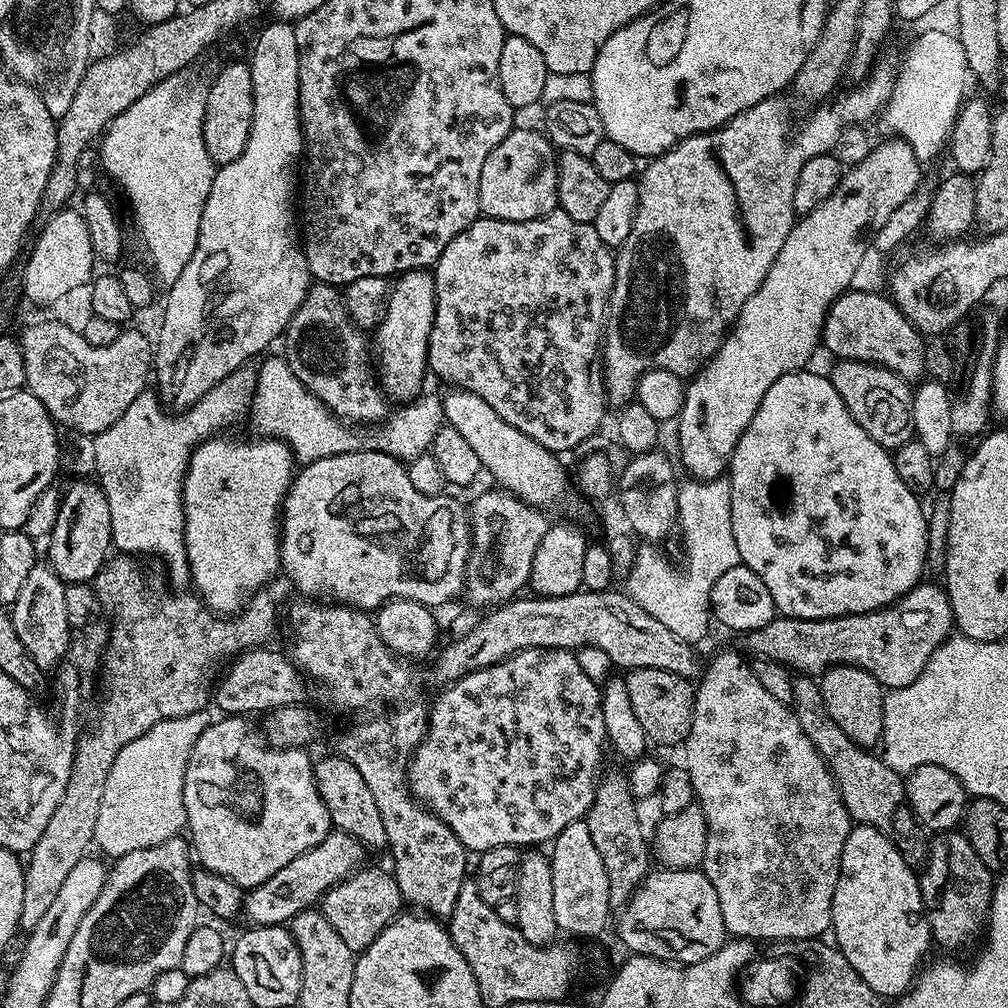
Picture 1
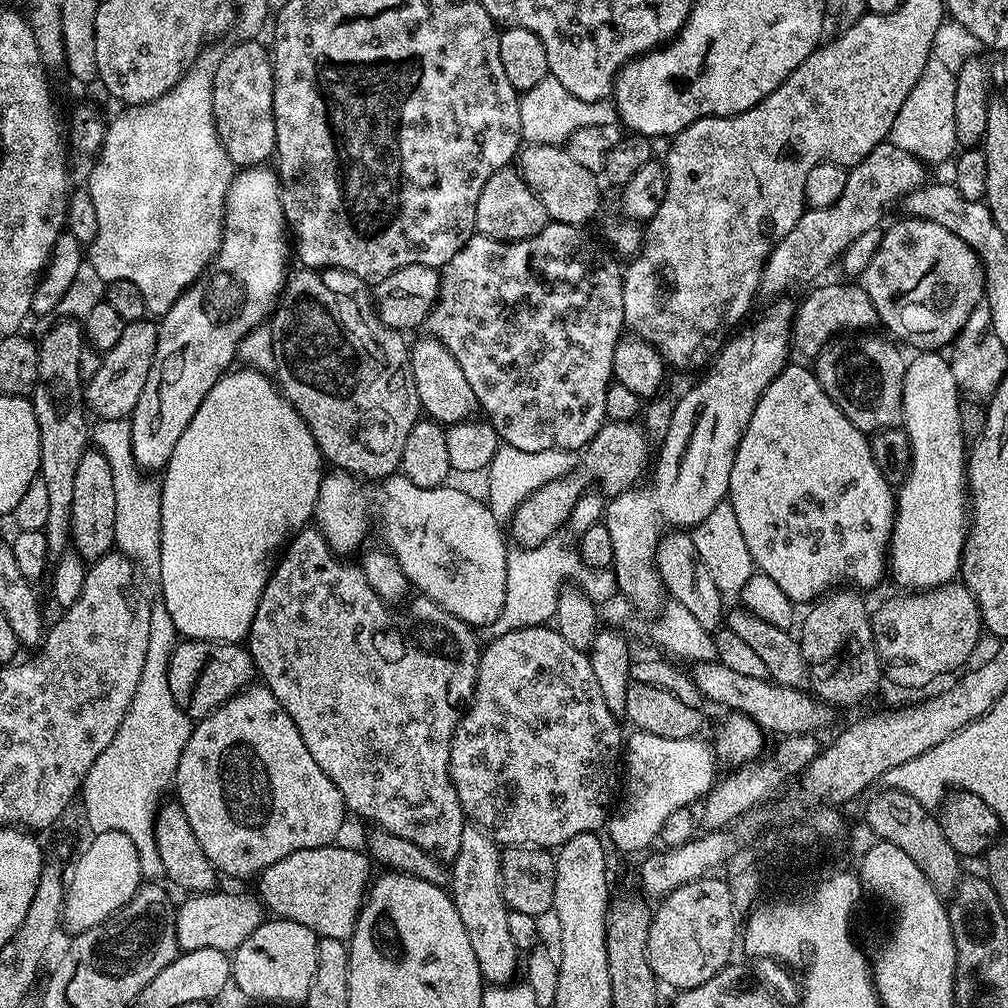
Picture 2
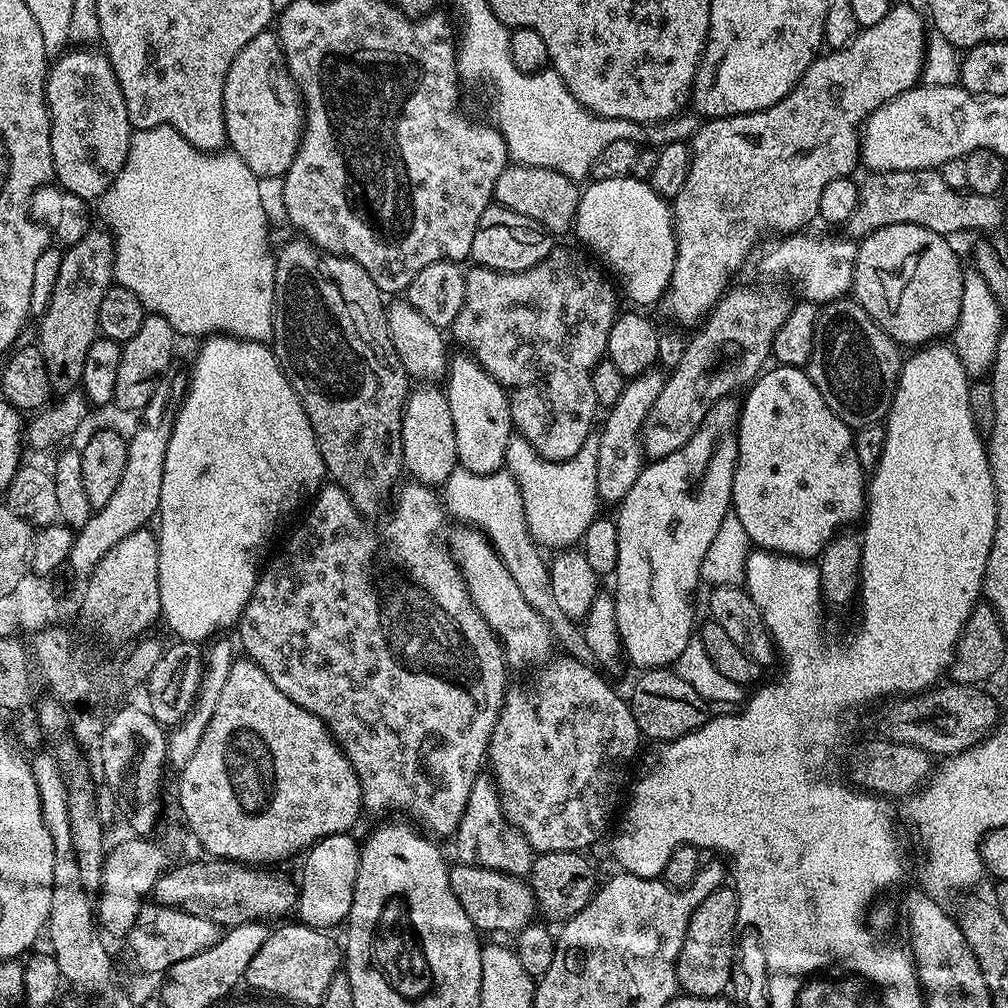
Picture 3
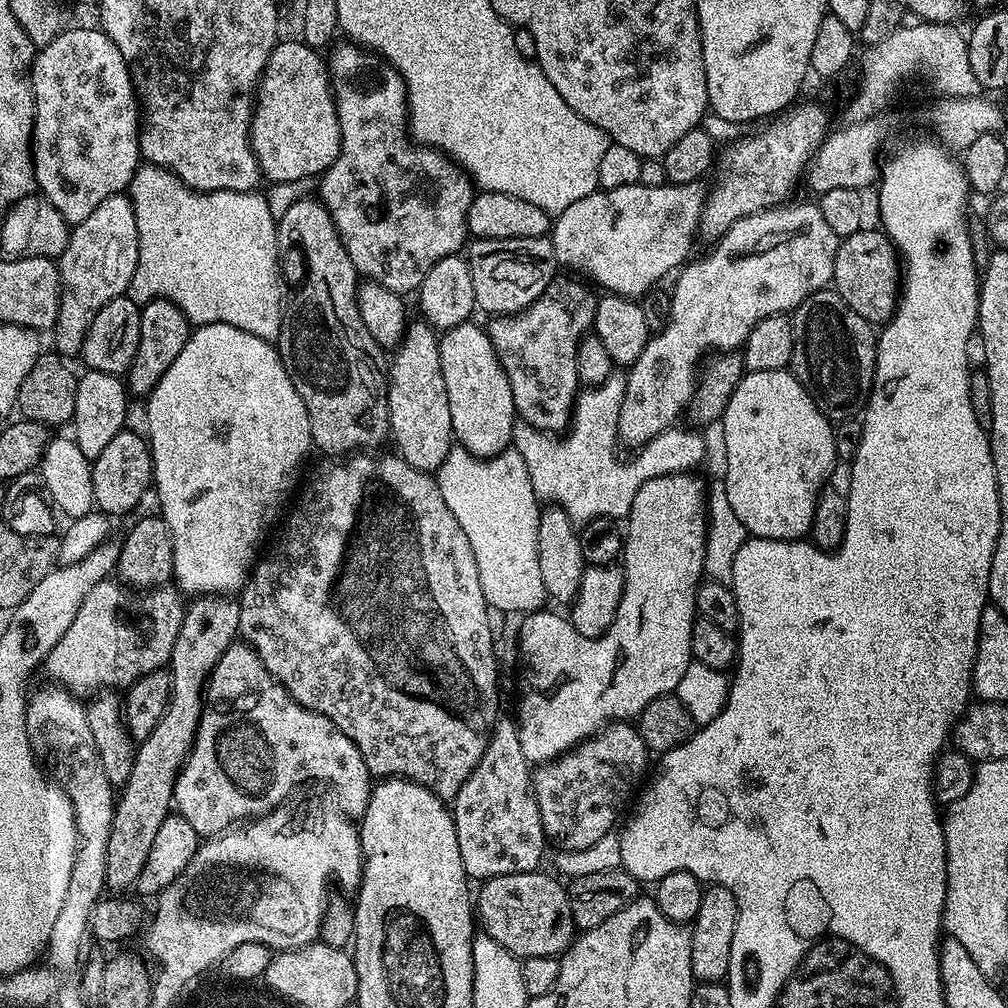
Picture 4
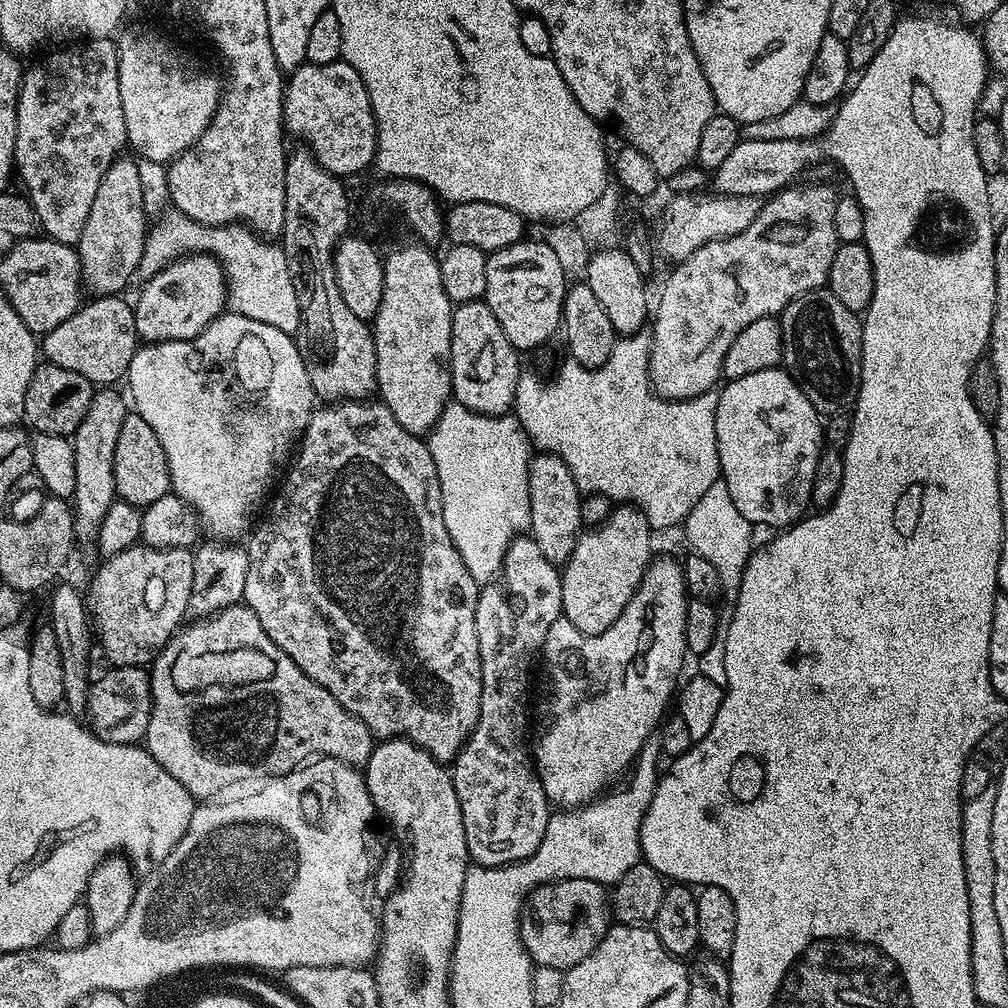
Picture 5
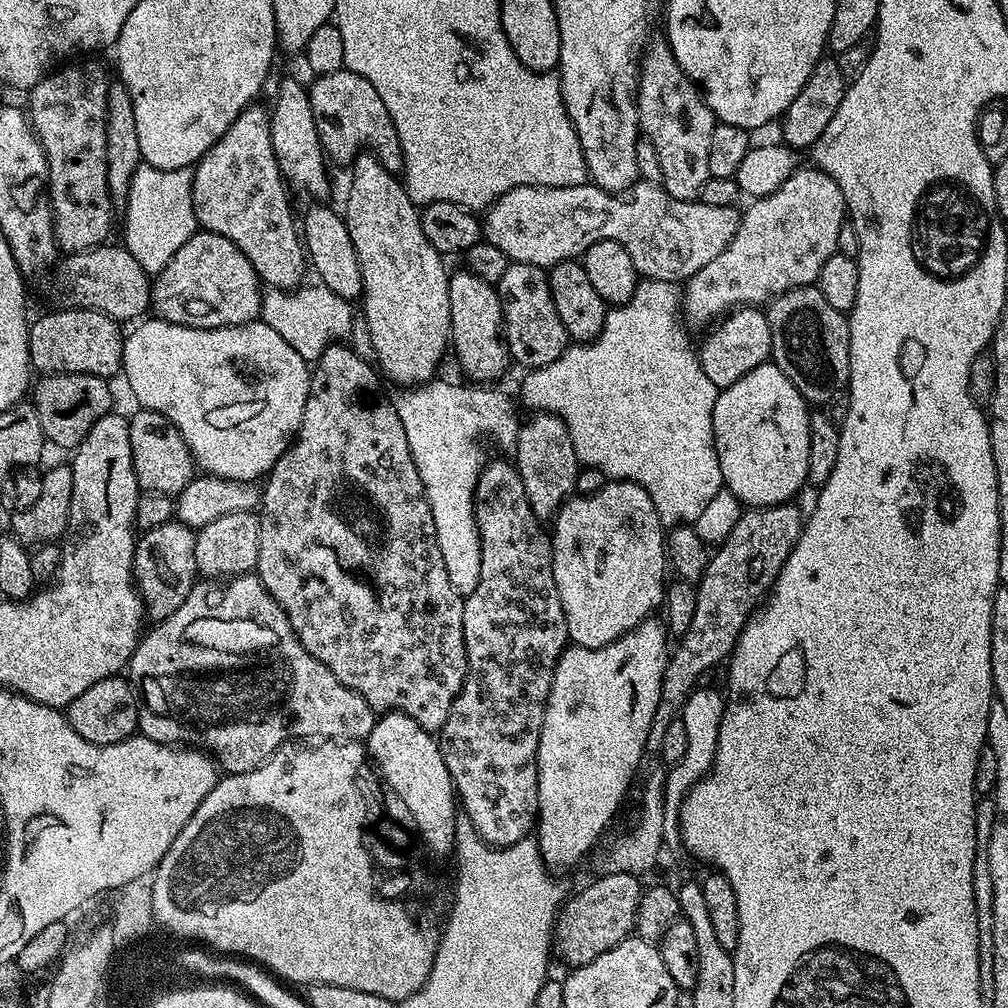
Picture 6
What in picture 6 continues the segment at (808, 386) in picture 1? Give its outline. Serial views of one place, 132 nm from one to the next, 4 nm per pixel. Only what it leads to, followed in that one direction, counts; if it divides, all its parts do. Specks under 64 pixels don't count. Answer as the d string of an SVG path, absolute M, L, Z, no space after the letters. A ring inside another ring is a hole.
M774 362L760 364L750 374L738 378L729 388L723 389L714 402L712 425L714 446L718 454L718 466L722 470L724 488L733 492L741 505L751 508L774 507L787 504L791 497L808 484L810 466L810 415L809 405L794 382L782 374Z

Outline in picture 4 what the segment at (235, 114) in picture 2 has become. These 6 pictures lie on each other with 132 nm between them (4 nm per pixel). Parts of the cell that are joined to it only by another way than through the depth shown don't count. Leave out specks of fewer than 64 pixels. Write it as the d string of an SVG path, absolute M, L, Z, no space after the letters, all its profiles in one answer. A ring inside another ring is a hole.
M281 39L272 47L270 58L266 62L264 72L260 76L260 83L254 93L254 107L252 109L252 149L256 154L256 160L260 163L260 171L265 177L272 180L300 180L303 176L319 177L332 160L340 153L340 122L336 113L336 98L332 90L332 77L329 65L326 63L319 51L304 43L303 39L296 40Z

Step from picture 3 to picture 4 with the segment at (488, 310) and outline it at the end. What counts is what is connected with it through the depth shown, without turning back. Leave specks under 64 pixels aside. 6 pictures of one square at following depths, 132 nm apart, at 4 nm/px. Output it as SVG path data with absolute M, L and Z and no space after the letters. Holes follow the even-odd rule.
M557 274L546 286L544 293L527 308L521 308L511 314L497 315L486 324L487 334L492 339L508 375L519 419L553 434L563 433L572 422L572 409L576 406L576 398L582 388L578 378L578 346L582 338L593 331L596 322L598 296L597 293L592 293L593 285L575 275L572 276Z

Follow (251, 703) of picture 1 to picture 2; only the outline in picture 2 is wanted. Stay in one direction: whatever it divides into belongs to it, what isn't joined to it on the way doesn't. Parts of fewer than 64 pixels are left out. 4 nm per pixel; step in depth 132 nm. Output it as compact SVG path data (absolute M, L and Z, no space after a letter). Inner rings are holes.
M181 639L172 652L168 663L168 685L174 702L193 721L199 722L209 716L214 710L218 710L232 696L237 696L249 687L254 680L252 656L247 647L240 644L225 644L219 640L190 640Z

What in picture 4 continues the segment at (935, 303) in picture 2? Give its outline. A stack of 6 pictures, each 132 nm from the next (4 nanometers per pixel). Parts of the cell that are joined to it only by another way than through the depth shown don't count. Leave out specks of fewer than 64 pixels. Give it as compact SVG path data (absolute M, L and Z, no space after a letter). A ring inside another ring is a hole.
M866 226L858 234L850 234L840 240L840 248L834 260L835 291L858 314L873 326L883 326L892 319L898 303L898 281L902 276L902 264L895 244L875 227Z

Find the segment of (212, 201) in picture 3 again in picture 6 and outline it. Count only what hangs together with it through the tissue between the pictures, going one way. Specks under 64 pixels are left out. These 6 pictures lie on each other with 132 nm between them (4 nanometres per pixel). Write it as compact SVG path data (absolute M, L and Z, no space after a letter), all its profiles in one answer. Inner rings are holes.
M273 288L263 293L260 301L259 319L270 330L275 330L281 338L286 338L294 350L304 360L315 362L328 349L329 344L337 338L344 338L351 333L354 323L353 305L340 296L323 294L324 296L307 296L304 290L288 291Z

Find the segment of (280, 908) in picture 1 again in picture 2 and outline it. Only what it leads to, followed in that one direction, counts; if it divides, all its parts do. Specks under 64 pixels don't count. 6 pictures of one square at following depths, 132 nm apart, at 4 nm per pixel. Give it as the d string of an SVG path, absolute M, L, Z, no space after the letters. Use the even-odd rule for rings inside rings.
M213 890L210 892L201 892L187 897L184 905L175 909L176 913L176 937L181 952L193 952L194 950L218 950L229 954L236 951L258 926L263 924L266 919L265 909L262 907L259 899L255 895L247 896L244 892L220 892Z

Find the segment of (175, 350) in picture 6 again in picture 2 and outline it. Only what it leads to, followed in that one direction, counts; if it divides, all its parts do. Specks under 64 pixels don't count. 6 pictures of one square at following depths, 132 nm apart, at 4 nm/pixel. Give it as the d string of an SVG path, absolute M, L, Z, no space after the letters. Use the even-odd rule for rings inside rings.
M247 366L229 371L206 394L202 406L198 406L198 414L190 418L190 426L182 430L182 438L178 438L178 446L174 446L174 454L163 469L160 484L160 592L162 602L174 618L174 626L181 637L190 640L219 640L225 644L240 644L247 637L250 626L254 622L254 614L258 610L258 602L262 598L262 590L272 576L276 567L278 553L288 541L313 519L318 500L320 483L326 475L326 461L320 454L320 448L314 442L314 434L306 426L306 422L294 410L294 406L283 396L279 387L265 373L255 372Z

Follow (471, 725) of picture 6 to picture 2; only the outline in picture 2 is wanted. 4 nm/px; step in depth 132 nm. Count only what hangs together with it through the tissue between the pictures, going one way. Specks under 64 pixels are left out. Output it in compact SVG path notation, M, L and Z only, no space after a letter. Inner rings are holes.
M468 822L462 830L462 843L458 845L456 859L450 864L450 895L458 910L458 918L462 918L462 926L466 926L466 934L470 937L470 946L474 949L474 958L478 958L478 970L489 985L503 986L513 983L516 976L516 956L518 950L514 946L514 938L510 938L510 929L506 918L510 911L502 894L502 874L500 873L501 845L497 844L483 828Z

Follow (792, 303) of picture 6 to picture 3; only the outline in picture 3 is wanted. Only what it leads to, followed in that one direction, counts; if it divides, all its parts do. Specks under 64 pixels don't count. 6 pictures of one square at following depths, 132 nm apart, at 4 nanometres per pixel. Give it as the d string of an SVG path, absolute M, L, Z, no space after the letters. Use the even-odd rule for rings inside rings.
M852 298L831 300L817 311L816 325L812 335L812 353L806 365L808 377L814 382L818 394L826 398L826 406L842 418L849 428L857 430L868 424L879 424L887 417L892 405L892 395L896 392L896 382L900 378L902 363L901 349L895 340L887 334L866 314L861 304Z

